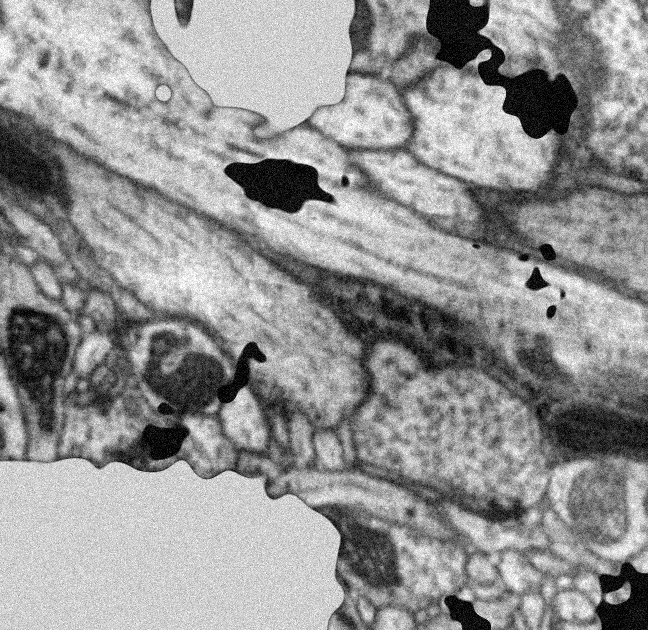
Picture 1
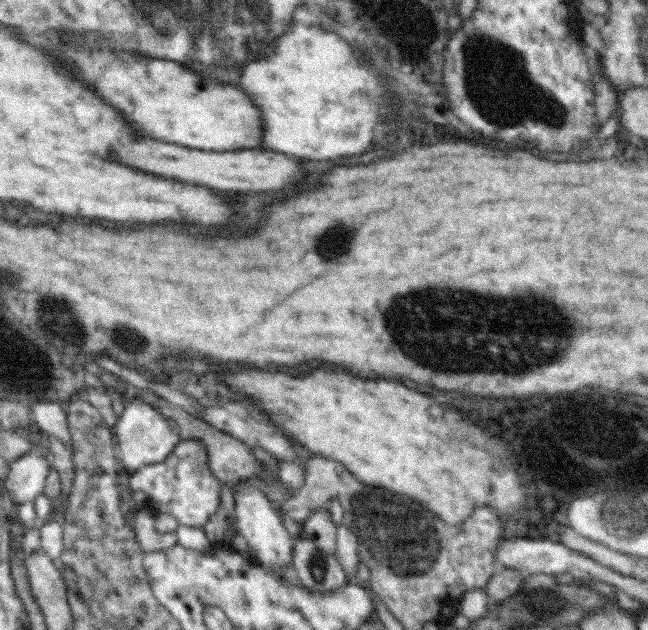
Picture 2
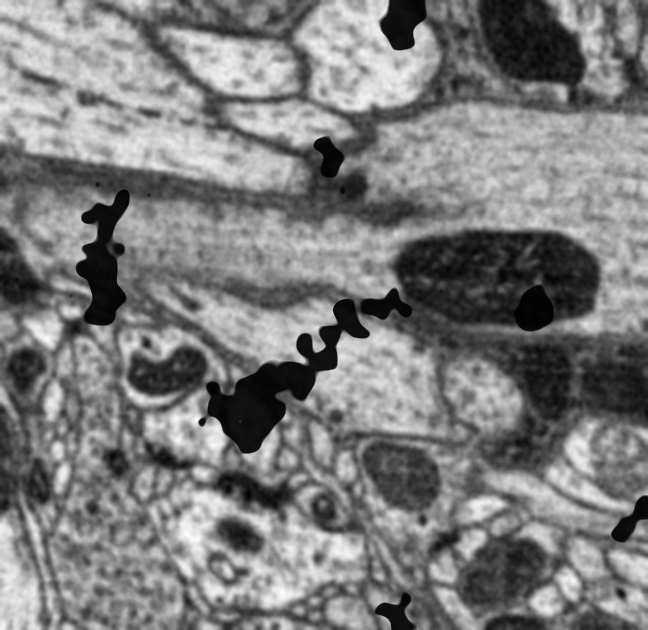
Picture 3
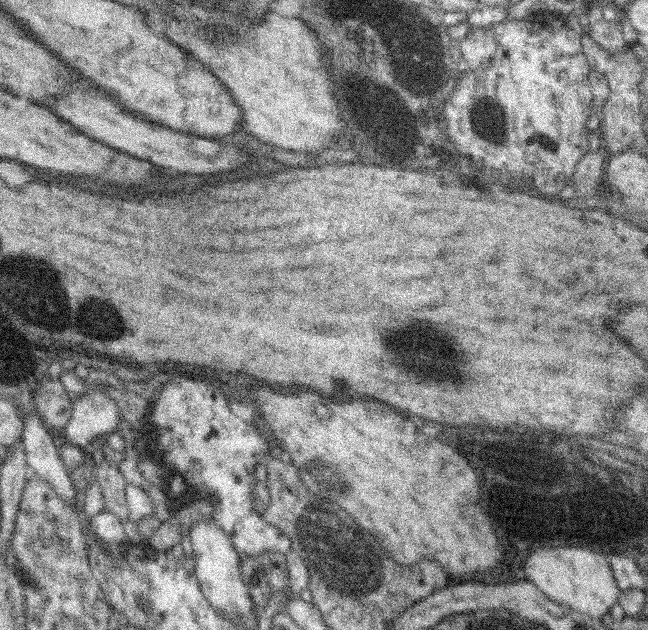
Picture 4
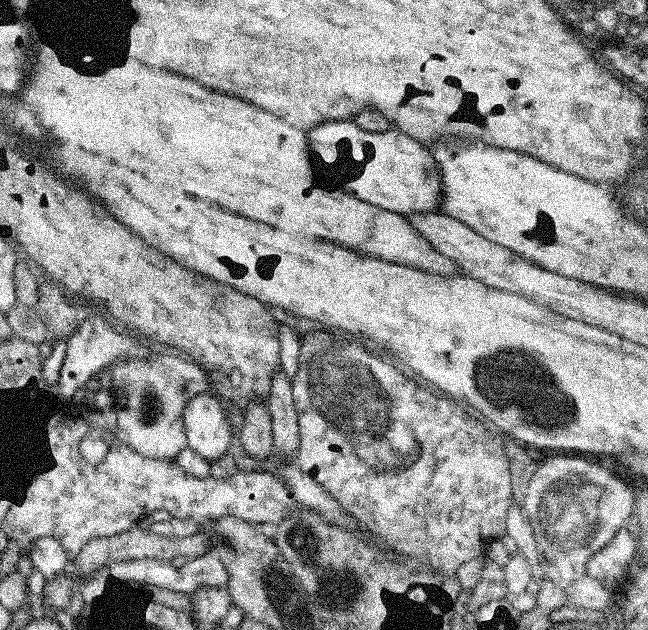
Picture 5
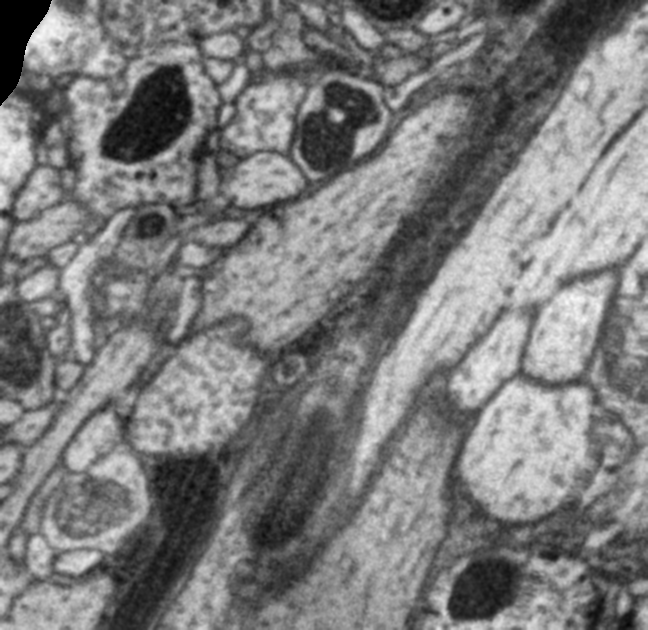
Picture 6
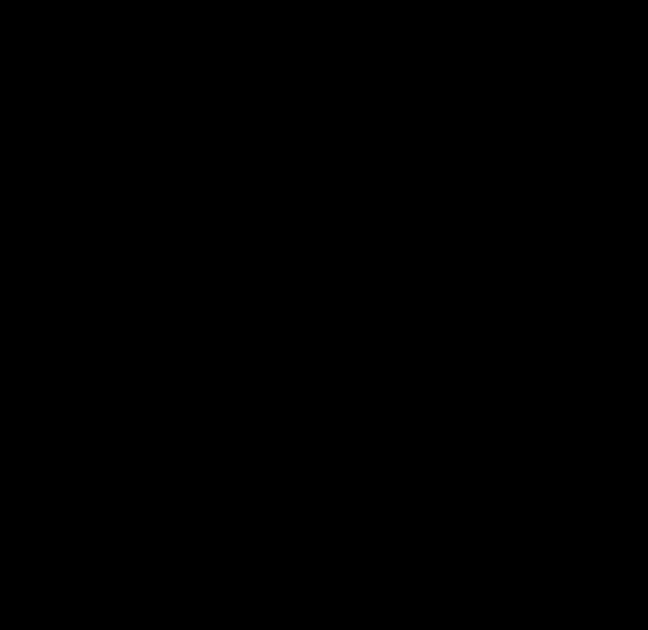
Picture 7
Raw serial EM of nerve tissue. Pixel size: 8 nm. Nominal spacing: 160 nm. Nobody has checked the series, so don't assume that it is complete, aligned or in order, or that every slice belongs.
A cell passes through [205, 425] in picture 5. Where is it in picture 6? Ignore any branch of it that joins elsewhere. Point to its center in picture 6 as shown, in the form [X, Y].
[267, 178]

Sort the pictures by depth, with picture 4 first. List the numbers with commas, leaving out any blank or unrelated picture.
4, 2, 3, 6, 1, 5

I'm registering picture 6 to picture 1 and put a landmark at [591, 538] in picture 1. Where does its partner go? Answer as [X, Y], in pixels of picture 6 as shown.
[79, 486]

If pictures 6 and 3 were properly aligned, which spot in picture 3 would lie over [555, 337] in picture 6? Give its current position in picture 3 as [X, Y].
[287, 78]

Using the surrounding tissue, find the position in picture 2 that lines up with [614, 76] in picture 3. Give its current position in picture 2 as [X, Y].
[602, 125]

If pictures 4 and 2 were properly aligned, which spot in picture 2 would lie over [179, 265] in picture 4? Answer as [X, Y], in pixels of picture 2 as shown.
[197, 277]

